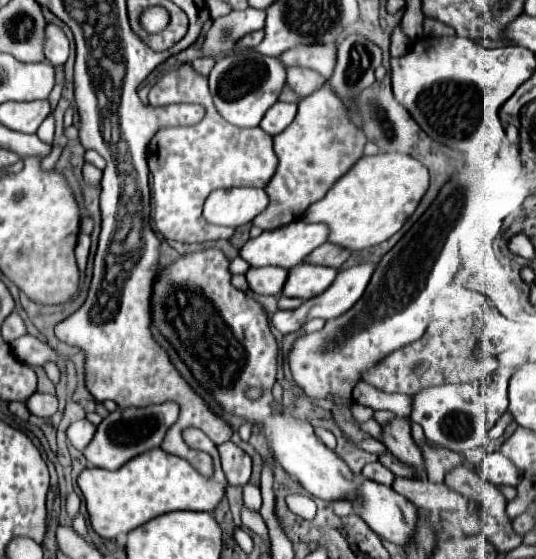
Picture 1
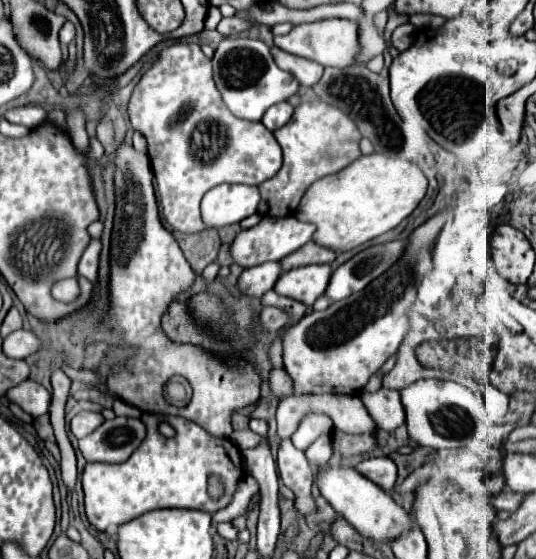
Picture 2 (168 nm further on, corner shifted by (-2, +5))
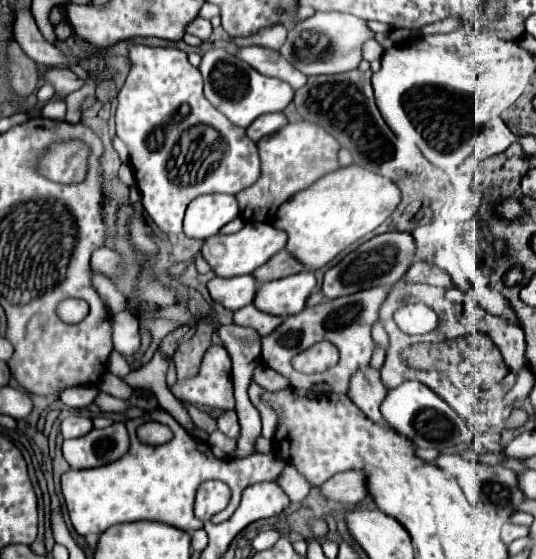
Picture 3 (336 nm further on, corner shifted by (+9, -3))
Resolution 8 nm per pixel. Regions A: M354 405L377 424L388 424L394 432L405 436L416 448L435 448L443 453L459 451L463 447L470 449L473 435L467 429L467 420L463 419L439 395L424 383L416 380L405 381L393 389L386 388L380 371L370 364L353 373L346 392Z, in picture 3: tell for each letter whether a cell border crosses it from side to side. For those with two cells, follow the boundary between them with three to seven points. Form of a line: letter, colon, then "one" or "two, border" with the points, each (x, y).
A: two, border (388, 389), (379, 406), (380, 413), (385, 422)

